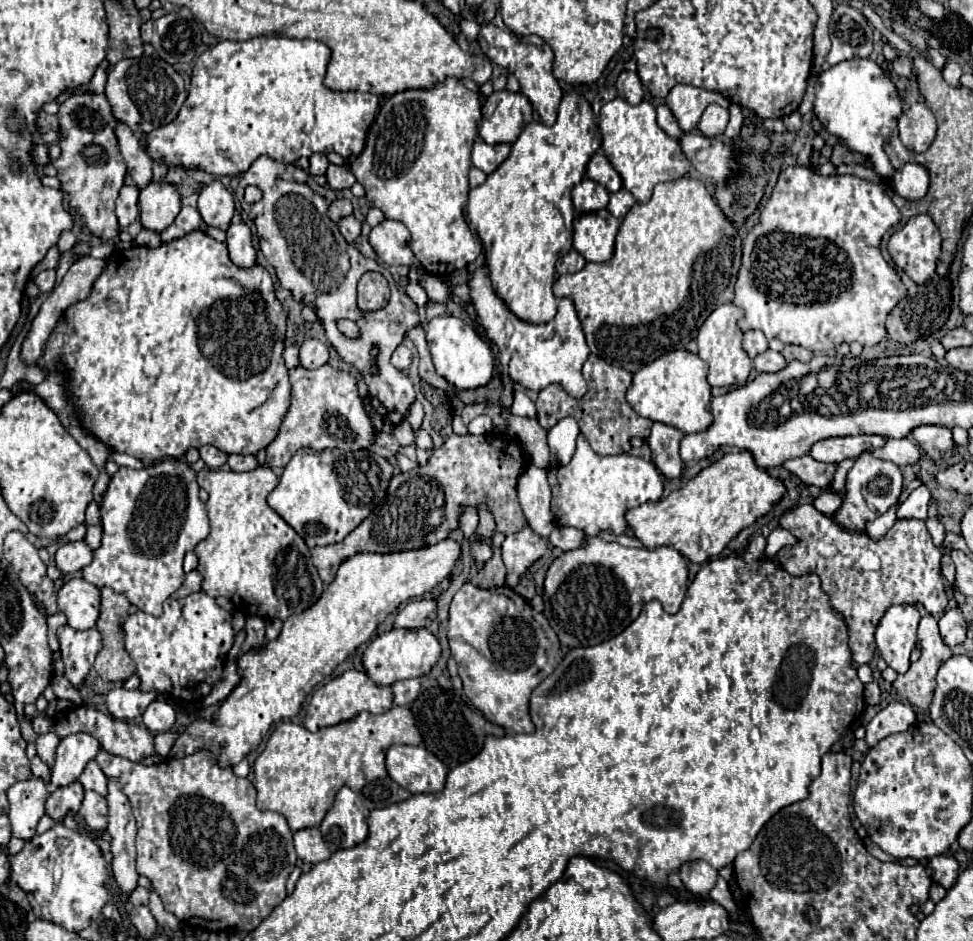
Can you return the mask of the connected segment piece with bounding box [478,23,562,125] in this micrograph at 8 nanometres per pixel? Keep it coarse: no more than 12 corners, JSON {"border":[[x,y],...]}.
{"border":[[492,23],[478,43],[510,69],[542,123],[554,125],[562,89],[552,49]]}

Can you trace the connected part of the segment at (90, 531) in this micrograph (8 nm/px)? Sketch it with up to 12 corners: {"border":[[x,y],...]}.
{"border":[[100,525],[86,527],[86,541],[92,549],[98,549],[102,539]]}

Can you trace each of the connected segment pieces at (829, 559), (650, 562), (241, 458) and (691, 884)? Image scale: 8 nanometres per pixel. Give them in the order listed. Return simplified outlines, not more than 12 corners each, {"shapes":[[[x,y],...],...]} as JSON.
{"shapes":[[[814,505],[780,519],[792,575],[818,573],[856,665],[888,607],[948,605],[942,553],[920,519],[884,539]],[[600,537],[544,577],[566,647],[622,633],[658,599],[676,613],[686,559]],[[228,455],[232,471],[258,467],[254,455]],[[690,861],[678,875],[688,891],[708,895],[718,871],[706,861]]]}

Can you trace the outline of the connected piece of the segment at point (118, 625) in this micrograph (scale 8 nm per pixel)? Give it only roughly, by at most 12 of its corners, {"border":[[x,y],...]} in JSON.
{"border":[[102,587],[96,623],[102,649],[94,669],[104,681],[126,681],[136,665],[124,649],[130,601]]}

